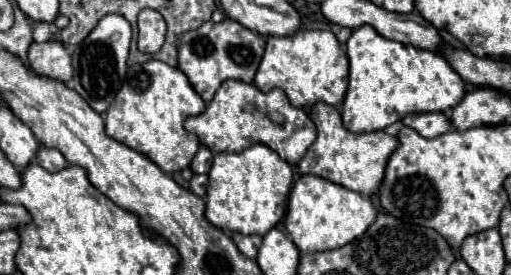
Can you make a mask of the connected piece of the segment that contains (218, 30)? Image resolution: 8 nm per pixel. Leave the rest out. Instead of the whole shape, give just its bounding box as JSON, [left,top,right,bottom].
[178,19,266,103]

